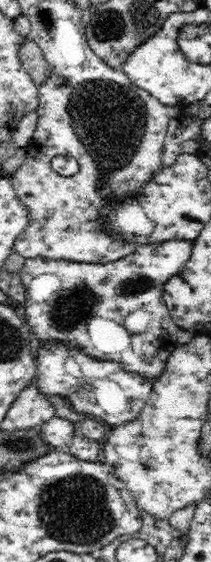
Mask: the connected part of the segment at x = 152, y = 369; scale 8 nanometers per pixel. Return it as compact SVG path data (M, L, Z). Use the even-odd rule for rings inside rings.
M174 240L174 242L164 242L164 244L140 245L137 246L135 252L132 252L119 260L106 263L74 262L64 259L50 259L44 256L28 258L24 261L22 268L20 268L18 272L21 276L21 281L24 283L27 294L27 299L23 304L26 311L24 320L32 327L31 331L36 334L41 347L61 347L64 345L64 347L66 347L66 351L78 351L82 353L82 355L88 356L90 359L94 359L98 362L116 363L122 367L122 371L138 374L144 377L150 385L153 385L154 381L158 380L160 376L162 376L162 373L167 369L166 365L168 364L168 359L173 355L174 349L179 345L177 336L178 330L181 329L178 325L176 325L176 323L174 323L174 319L172 319L168 307L163 300L164 287L167 280L170 280L173 276L176 276L176 274L184 268L184 264L186 264L186 261L190 259L192 246L193 242L182 242L180 240ZM134 312L146 312L146 314L152 315L150 327L146 328L144 332L137 335L126 331L126 318L128 318L130 314L134 314Z

